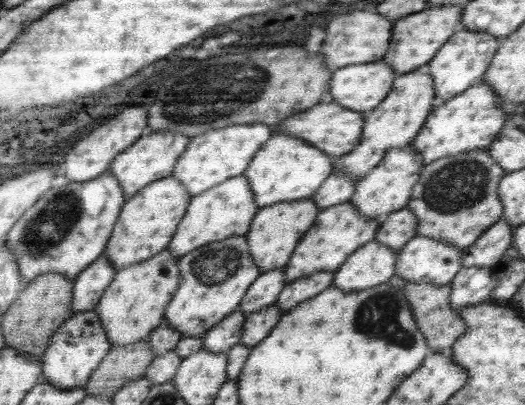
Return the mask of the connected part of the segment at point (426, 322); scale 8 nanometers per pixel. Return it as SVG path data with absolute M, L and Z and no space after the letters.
M407 283L404 287L404 297L410 306L412 319L424 336L426 345L430 351L440 352L447 356L451 353L451 345L454 340L460 337L465 330L465 323L460 321L460 317L455 311L452 311L449 304L449 291L448 285L436 287L430 283L416 283L416 285Z

